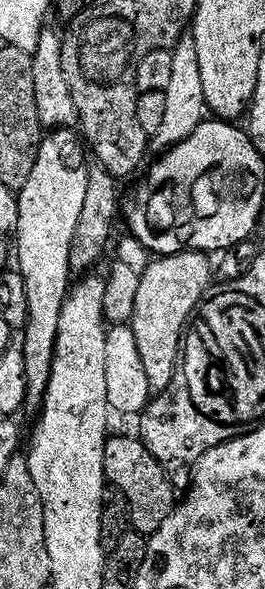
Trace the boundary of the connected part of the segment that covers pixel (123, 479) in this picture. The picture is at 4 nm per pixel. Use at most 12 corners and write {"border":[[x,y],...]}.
{"border":[[110,436],[106,482],[148,539],[179,504],[144,441]]}

